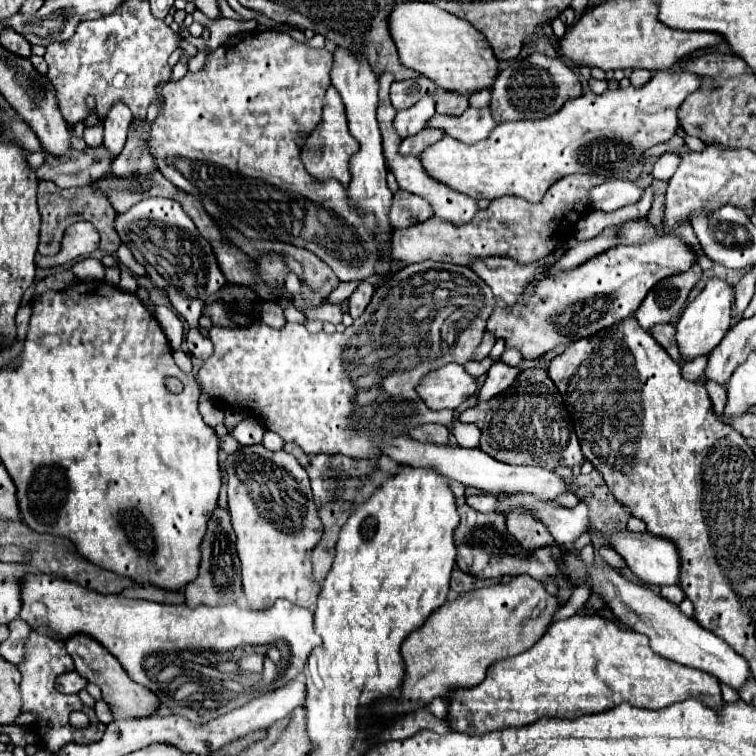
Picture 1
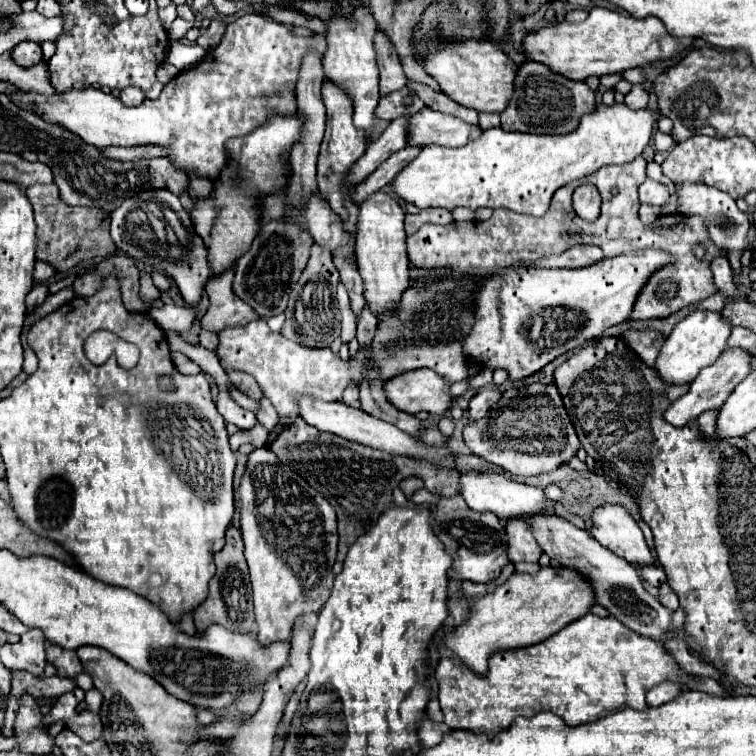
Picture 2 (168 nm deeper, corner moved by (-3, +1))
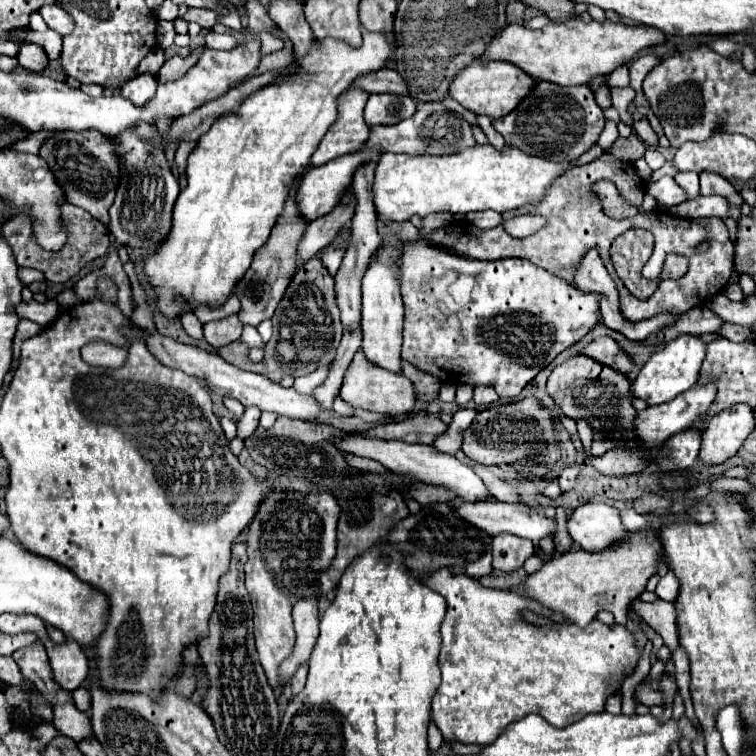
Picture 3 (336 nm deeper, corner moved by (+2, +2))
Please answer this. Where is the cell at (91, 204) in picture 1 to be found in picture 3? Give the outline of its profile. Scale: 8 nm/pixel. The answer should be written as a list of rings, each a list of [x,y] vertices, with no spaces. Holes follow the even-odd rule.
[[[61,203],[59,209],[61,209],[61,227],[67,233],[67,243],[59,251],[45,251],[37,243],[37,237],[33,231],[33,219],[29,213],[19,213],[19,215],[9,217],[3,227],[3,235],[5,235],[5,239],[9,239],[9,245],[13,247],[17,265],[43,271],[47,281],[51,281],[51,283],[65,283],[67,279],[77,275],[89,261],[93,261],[95,257],[103,257],[111,243],[107,227],[103,223],[99,223],[93,215],[89,215],[85,209],[79,209],[71,203]]]

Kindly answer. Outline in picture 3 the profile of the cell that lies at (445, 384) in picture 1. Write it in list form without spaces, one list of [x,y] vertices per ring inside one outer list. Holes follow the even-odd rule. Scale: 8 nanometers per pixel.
[[[361,351],[355,353],[345,379],[343,379],[343,387],[341,387],[341,399],[347,401],[353,407],[361,407],[367,411],[377,411],[377,413],[387,413],[395,419],[401,419],[403,415],[411,413],[417,401],[417,393],[415,393],[415,385],[403,375],[403,373],[393,373],[389,369],[383,367],[369,367],[365,363],[365,355]]]

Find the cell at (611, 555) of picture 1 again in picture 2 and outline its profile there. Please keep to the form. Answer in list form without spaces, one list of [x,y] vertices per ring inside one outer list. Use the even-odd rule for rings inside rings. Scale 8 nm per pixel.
[[[644,566],[642,568],[642,578],[646,582],[650,582],[652,586],[656,586],[656,588],[660,588],[666,582],[666,574],[660,566]]]

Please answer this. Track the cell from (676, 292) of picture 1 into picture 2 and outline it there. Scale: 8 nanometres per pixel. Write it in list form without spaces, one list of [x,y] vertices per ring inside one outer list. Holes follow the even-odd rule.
[[[642,156],[632,162],[620,166],[604,166],[598,172],[574,180],[562,186],[550,204],[550,210],[542,218],[516,214],[504,208],[494,210],[492,218],[486,222],[450,222],[446,226],[424,224],[416,234],[408,236],[408,258],[414,268],[424,270],[442,270],[442,272],[464,272],[464,274],[494,274],[502,268],[514,266],[516,262],[536,262],[544,256],[562,254],[564,250],[576,244],[594,244],[600,246],[606,258],[620,256],[624,252],[636,252],[644,248],[658,248],[668,252],[670,264],[662,266],[642,292],[638,292],[638,300],[634,302],[632,320],[652,320],[652,318],[668,318],[670,314],[700,302],[718,292],[714,284],[714,276],[710,272],[710,260],[714,256],[722,256],[722,252],[714,252],[714,244],[706,240],[706,224],[698,220],[698,216],[684,214],[668,214],[660,216],[654,224],[642,224],[638,218],[638,186],[646,180],[646,160]],[[580,184],[594,184],[602,194],[602,212],[596,222],[584,222],[572,208],[572,192]],[[612,188],[618,188],[618,194],[612,194]],[[700,242],[706,246],[706,258],[696,260],[692,254],[692,246]]]

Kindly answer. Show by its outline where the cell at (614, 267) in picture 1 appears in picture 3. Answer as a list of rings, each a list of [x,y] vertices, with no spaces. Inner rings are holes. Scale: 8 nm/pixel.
[[[415,239],[405,241],[401,273],[405,303],[401,357],[421,371],[435,375],[441,383],[493,385],[503,399],[519,395],[545,365],[601,323],[599,293],[585,293],[543,267],[535,267],[529,259],[509,257],[499,261],[473,261],[429,247],[425,239]]]

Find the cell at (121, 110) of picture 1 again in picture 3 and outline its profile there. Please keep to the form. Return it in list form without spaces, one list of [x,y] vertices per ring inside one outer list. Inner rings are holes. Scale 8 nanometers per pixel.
[[[139,75],[137,79],[131,79],[125,83],[125,87],[121,87],[121,95],[129,101],[133,101],[135,105],[145,105],[157,89],[157,79],[155,75]]]

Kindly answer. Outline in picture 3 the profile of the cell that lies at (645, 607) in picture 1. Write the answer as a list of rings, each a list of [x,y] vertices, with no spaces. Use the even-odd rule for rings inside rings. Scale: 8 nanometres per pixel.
[[[491,501],[491,503],[457,503],[457,513],[461,513],[463,519],[473,523],[475,527],[481,527],[489,535],[513,533],[517,537],[525,537],[525,539],[533,541],[533,545],[539,545],[541,539],[545,539],[547,535],[553,535],[555,527],[557,527],[555,519],[537,513],[527,503],[501,503],[501,501]]]

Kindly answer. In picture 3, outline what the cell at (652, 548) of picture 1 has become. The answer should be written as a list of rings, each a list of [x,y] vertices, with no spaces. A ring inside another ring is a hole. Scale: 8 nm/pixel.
[[[585,503],[577,507],[567,521],[567,531],[583,551],[595,553],[623,543],[629,537],[619,509],[607,503]]]

